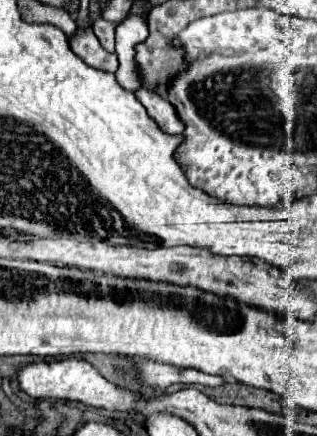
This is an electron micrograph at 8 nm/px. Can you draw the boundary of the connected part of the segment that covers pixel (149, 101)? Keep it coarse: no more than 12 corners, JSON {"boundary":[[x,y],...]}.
{"boundary":[[158,94],[136,98],[164,134],[180,134],[178,114]]}

